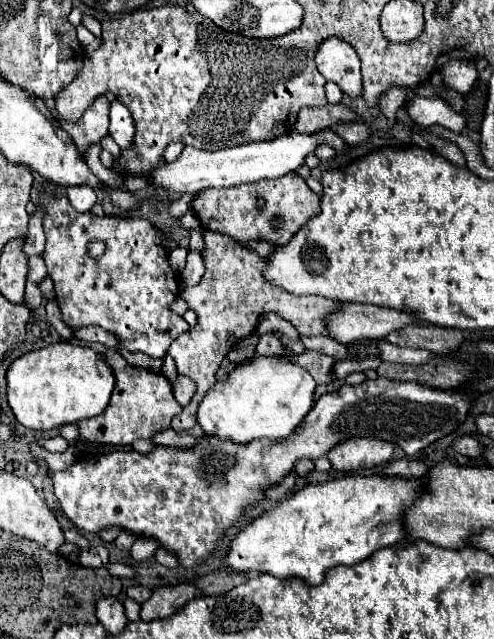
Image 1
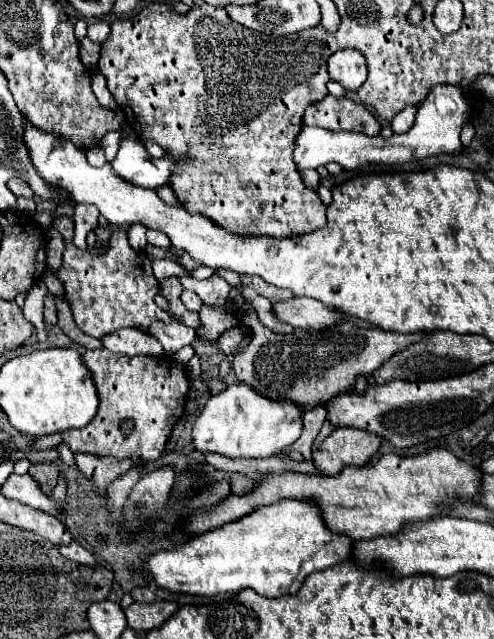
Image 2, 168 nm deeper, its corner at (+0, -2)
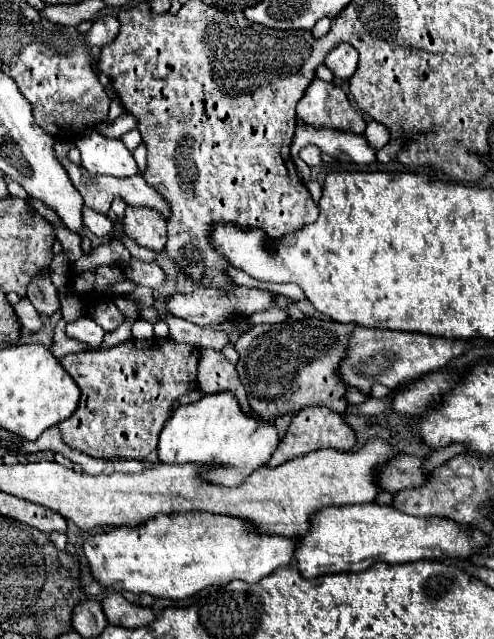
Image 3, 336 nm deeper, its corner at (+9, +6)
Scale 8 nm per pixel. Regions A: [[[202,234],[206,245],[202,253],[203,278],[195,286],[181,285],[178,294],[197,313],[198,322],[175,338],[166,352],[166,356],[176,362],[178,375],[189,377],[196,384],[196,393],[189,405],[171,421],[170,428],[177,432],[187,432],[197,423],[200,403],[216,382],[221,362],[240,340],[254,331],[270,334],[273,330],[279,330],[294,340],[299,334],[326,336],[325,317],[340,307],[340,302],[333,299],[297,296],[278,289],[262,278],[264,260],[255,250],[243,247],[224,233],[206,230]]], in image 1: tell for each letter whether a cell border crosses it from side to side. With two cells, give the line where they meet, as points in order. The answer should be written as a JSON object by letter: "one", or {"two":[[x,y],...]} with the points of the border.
{"A":{"two":[[255,330],[257,319],[264,312],[271,311],[284,318],[299,333]]}}

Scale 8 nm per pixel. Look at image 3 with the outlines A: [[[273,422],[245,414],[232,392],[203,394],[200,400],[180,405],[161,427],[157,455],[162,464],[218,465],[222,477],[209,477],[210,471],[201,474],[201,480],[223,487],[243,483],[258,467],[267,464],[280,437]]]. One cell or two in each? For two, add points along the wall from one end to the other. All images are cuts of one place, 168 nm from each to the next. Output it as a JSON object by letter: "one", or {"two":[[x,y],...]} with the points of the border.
{"A":"one"}

